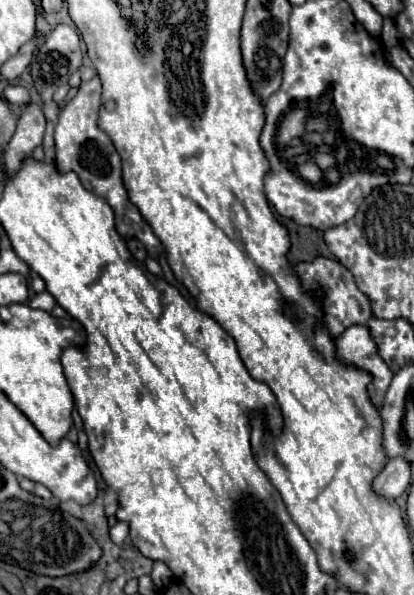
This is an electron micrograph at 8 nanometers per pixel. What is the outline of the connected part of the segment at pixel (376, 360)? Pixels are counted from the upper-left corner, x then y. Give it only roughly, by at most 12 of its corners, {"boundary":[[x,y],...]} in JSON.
{"boundary":[[348,327],[338,339],[338,359],[372,373],[370,395],[382,403],[392,371],[370,329]]}

